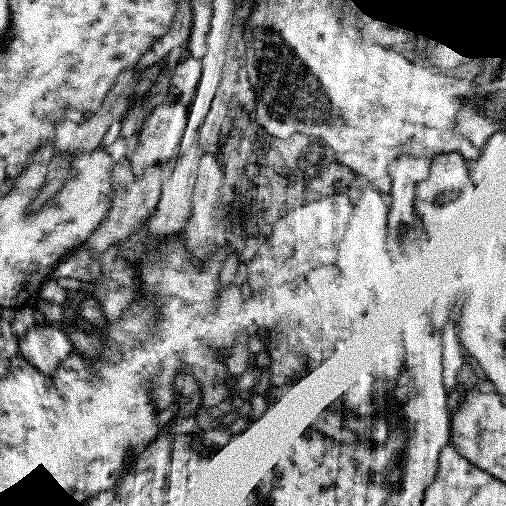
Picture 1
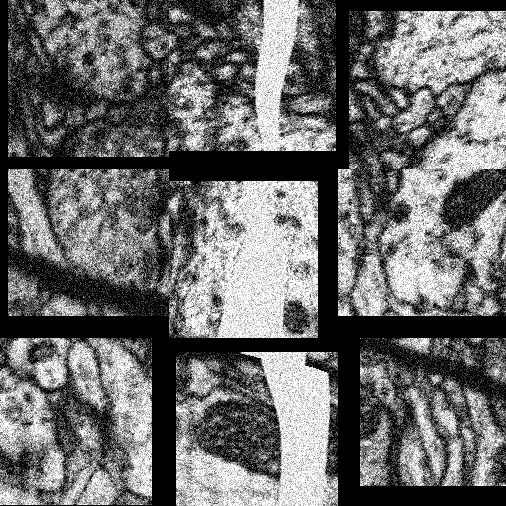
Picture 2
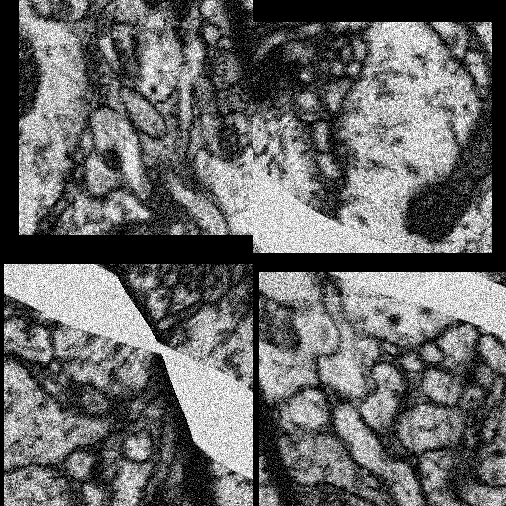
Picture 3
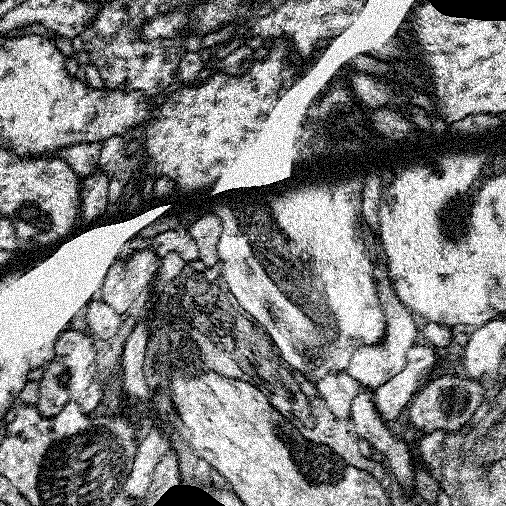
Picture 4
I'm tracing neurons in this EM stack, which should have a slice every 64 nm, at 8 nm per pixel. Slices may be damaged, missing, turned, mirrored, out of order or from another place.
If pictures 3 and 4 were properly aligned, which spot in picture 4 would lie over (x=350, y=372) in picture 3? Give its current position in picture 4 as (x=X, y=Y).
(x=380, y=351)

